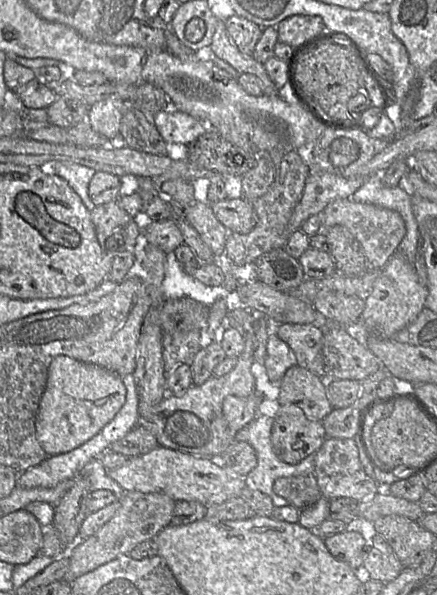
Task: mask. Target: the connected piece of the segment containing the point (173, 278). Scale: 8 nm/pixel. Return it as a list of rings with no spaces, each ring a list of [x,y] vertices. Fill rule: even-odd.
[[[168,254],[162,294],[165,300],[187,297],[210,307],[218,299],[226,301],[229,291],[223,286],[207,286],[196,280],[185,271],[173,254]]]

